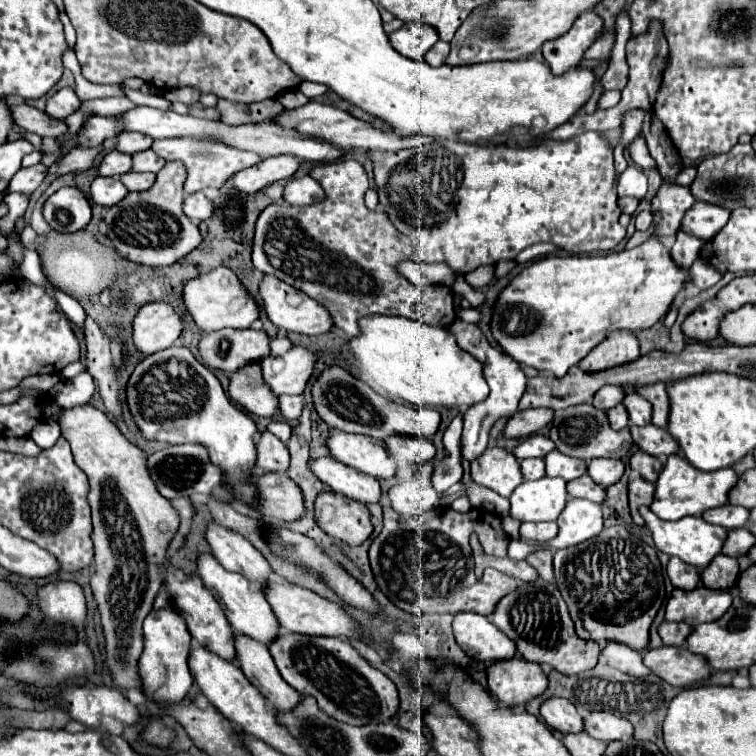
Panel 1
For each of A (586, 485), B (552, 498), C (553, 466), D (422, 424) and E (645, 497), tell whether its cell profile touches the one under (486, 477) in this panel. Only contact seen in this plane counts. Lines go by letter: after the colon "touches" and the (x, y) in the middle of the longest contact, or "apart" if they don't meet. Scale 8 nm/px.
A: apart
B: touches (515, 489)
C: apart
D: apart
E: apart

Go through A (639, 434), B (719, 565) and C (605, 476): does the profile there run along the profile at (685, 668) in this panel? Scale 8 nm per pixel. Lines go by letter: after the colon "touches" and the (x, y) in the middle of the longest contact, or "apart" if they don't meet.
A: apart
B: apart
C: apart

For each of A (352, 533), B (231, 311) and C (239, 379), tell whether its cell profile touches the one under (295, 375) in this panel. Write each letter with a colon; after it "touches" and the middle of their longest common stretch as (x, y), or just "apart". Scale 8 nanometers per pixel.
A: apart
B: apart
C: touches (265, 381)

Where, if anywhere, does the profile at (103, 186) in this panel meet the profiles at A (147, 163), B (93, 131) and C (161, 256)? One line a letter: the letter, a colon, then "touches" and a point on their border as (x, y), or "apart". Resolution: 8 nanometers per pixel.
A: apart
B: apart
C: touches (117, 202)

